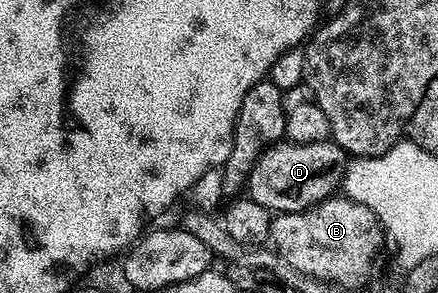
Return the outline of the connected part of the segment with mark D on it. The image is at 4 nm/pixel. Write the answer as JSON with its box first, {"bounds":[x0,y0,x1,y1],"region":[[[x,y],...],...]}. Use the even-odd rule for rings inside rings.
{"bounds":[247,139,347,214],"region":[[[331,139],[315,142],[282,140],[263,150],[251,167],[247,195],[274,214],[294,213],[334,196],[333,189],[342,184],[347,154]]]}

